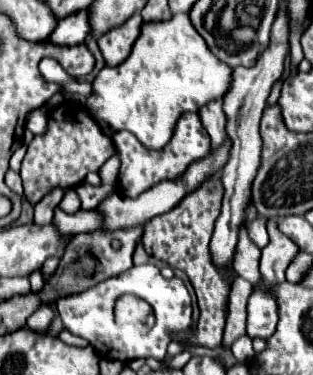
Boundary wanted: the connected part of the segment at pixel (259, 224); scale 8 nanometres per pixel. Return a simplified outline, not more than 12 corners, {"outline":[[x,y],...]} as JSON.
{"outline":[[266,221],[246,225],[250,239],[260,249],[269,243]]}

